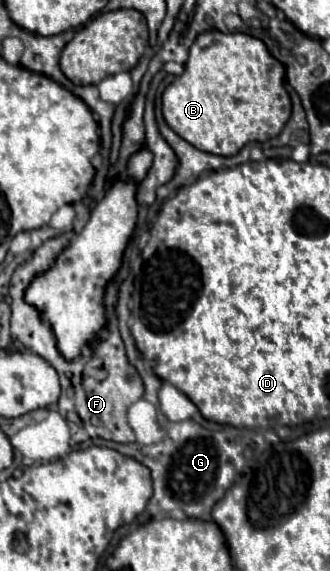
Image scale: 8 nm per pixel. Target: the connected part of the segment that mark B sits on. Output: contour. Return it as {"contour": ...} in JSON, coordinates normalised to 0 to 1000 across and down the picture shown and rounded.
{"contour":[[[609,58],[579,79],[561,128],[494,159],[488,194],[500,215],[567,250],[615,261],[621,268],[700,275],[718,271],[748,250],[803,250],[809,243],[852,233],[882,201],[882,173],[858,152],[858,138],[858,114],[845,114],[845,107],[809,93],[809,82],[785,68],[736,58]]]}

